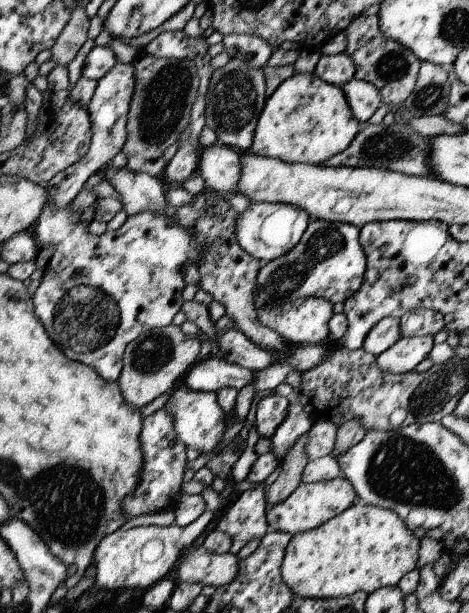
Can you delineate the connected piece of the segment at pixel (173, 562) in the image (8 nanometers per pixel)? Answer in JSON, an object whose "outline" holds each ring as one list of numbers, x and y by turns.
{"outline":[[206,508,203,516,195,520,194,523,188,524,186,527,170,524,162,527,158,525,133,527,129,530,118,530,113,535,107,535,100,543,99,548,94,554,95,564,97,564,97,574,94,580,96,589,107,591,128,591,134,588,151,588,157,584,170,570,175,570,179,560,182,558,182,552,185,548,192,547,195,540,199,536,205,535,207,526,213,520,213,514,209,508]]}

